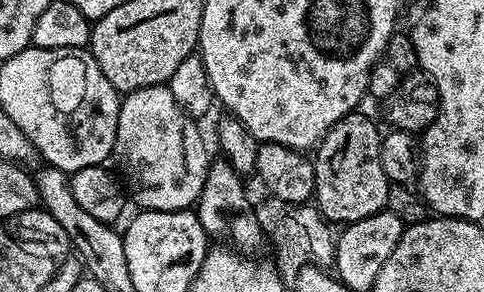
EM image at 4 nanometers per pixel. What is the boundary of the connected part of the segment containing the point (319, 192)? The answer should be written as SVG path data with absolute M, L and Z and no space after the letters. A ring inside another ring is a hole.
M354 110L335 122L317 145L312 157L315 174L313 195L315 206L326 221L337 226L354 224L388 205L391 181L380 162L382 137L382 130L377 129L371 117L364 116L361 110Z

